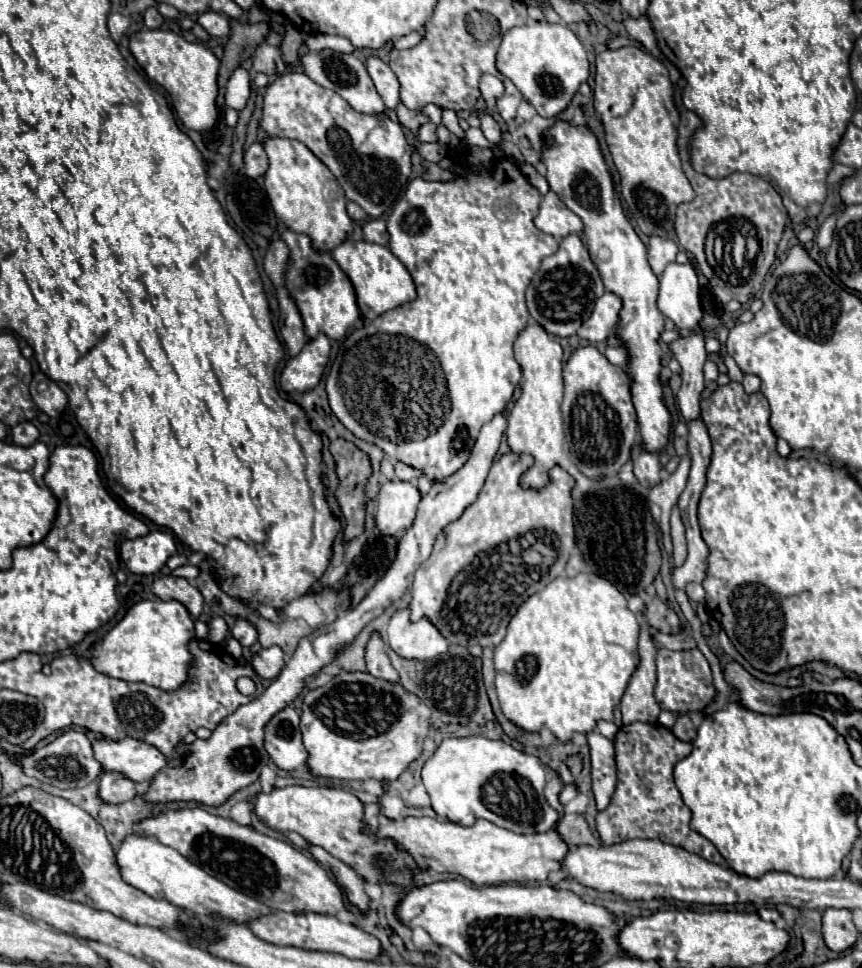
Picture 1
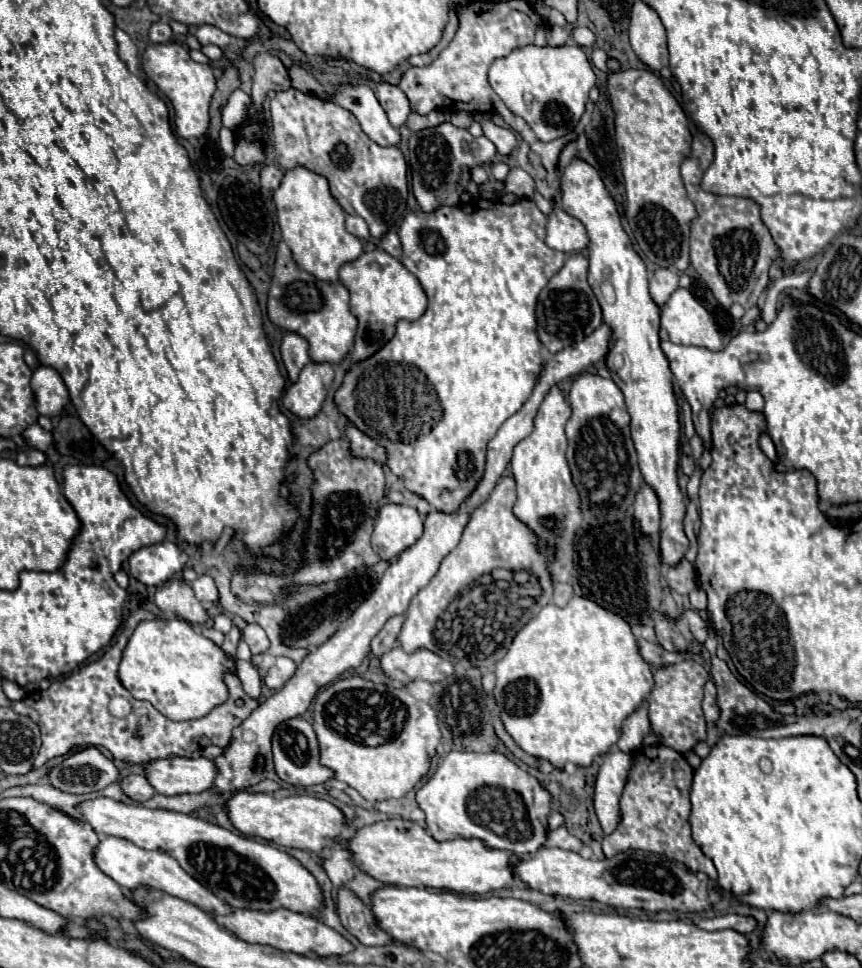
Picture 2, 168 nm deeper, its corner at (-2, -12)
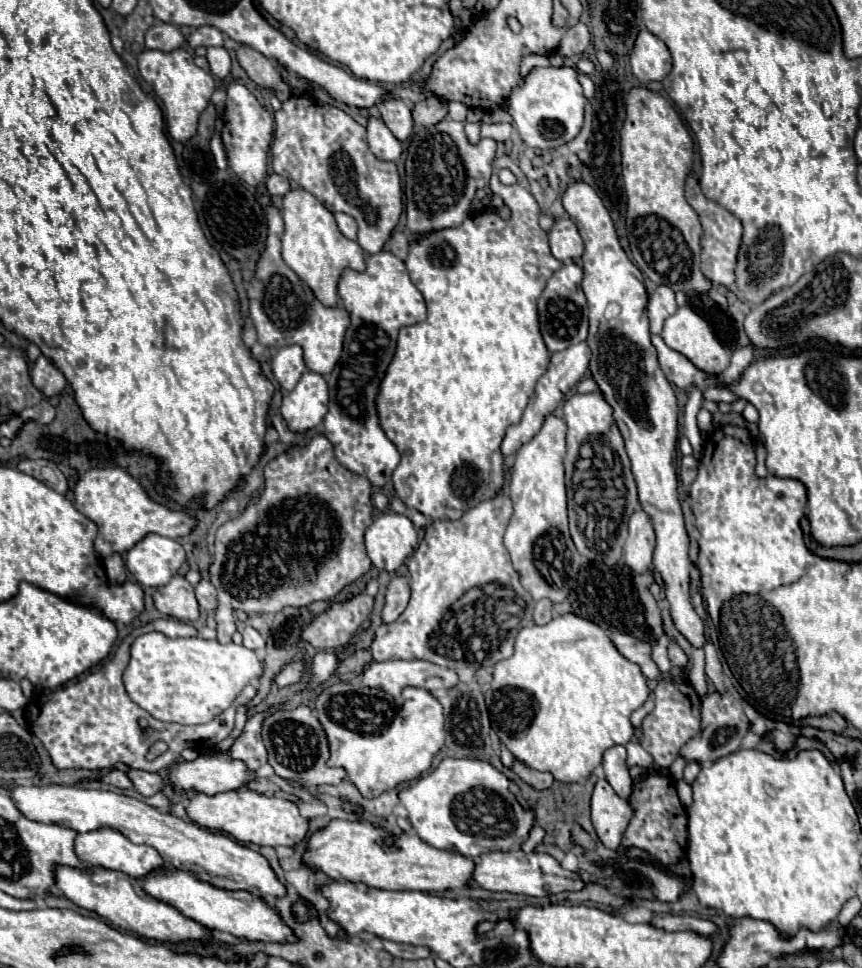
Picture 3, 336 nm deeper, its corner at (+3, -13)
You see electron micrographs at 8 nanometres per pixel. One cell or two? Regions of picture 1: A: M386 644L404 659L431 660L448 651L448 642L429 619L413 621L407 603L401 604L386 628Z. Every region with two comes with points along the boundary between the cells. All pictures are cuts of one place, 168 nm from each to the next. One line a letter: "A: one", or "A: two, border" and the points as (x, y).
A: one

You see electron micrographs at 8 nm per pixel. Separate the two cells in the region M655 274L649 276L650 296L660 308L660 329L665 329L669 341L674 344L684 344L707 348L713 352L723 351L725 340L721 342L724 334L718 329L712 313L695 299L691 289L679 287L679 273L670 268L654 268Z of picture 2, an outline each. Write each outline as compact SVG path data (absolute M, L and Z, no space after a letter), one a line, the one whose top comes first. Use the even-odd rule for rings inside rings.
M654 268L655 274L651 272L649 276L649 291L650 296L657 304L658 308L662 309L663 305L667 304L671 298L672 292L679 289L679 273L674 272L670 268Z
M680 287L672 292L667 304L660 309L660 329L667 331L669 341L674 344L698 346L713 352L724 350L725 340L721 342L724 334L718 329L712 313L695 299L691 289Z

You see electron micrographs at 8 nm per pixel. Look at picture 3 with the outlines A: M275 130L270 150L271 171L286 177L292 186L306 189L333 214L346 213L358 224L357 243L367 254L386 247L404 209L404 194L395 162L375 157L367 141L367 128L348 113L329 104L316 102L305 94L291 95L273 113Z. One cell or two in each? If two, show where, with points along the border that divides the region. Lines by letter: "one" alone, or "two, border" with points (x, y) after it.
A: one

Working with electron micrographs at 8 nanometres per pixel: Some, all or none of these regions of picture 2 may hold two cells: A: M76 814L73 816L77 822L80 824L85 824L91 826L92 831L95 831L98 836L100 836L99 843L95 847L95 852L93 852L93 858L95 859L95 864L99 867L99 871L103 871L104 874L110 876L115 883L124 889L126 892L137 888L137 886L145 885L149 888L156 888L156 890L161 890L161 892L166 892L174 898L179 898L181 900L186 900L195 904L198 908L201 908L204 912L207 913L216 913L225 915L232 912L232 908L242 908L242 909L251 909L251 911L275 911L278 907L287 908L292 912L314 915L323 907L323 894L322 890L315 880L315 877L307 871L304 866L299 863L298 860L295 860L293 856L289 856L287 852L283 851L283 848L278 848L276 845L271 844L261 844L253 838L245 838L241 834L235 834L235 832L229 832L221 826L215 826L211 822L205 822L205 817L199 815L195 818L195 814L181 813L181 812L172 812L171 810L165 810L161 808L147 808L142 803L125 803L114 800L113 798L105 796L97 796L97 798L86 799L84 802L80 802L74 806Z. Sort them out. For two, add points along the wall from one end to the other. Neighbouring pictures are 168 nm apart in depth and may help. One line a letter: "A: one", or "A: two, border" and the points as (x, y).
A: two, border (100, 836), (114, 835), (147, 849), (166, 851), (191, 876), (232, 907)

